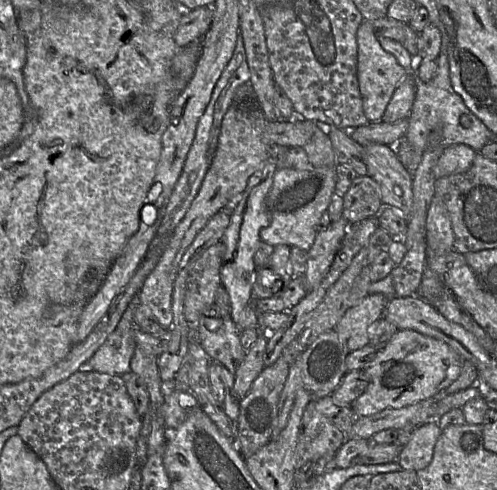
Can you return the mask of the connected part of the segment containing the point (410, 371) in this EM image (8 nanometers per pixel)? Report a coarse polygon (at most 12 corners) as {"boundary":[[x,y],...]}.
{"boundary":[[400,330],[364,368],[357,416],[428,399],[461,356]]}

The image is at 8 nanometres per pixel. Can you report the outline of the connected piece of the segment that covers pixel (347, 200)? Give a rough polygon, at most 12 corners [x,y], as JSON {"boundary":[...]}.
{"boundary":[[357,176],[343,199],[350,224],[377,216],[379,186]]}

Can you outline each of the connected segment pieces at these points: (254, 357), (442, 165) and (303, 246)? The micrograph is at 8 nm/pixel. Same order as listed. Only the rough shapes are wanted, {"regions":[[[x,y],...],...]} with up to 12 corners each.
{"regions":[[[260,333],[235,372],[239,400],[265,368],[267,335]],[[465,144],[446,147],[435,180],[466,171],[476,153]],[[335,167],[278,169],[261,241],[309,252]]]}

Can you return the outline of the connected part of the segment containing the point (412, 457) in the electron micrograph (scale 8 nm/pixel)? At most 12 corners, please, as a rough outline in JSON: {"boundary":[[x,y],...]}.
{"boundary":[[437,422],[414,429],[397,463],[419,471],[431,463],[441,434]]}

